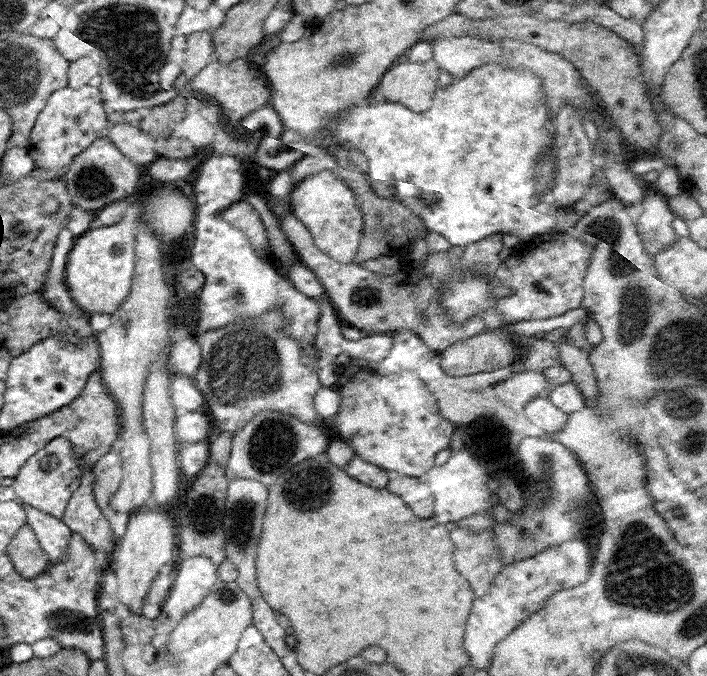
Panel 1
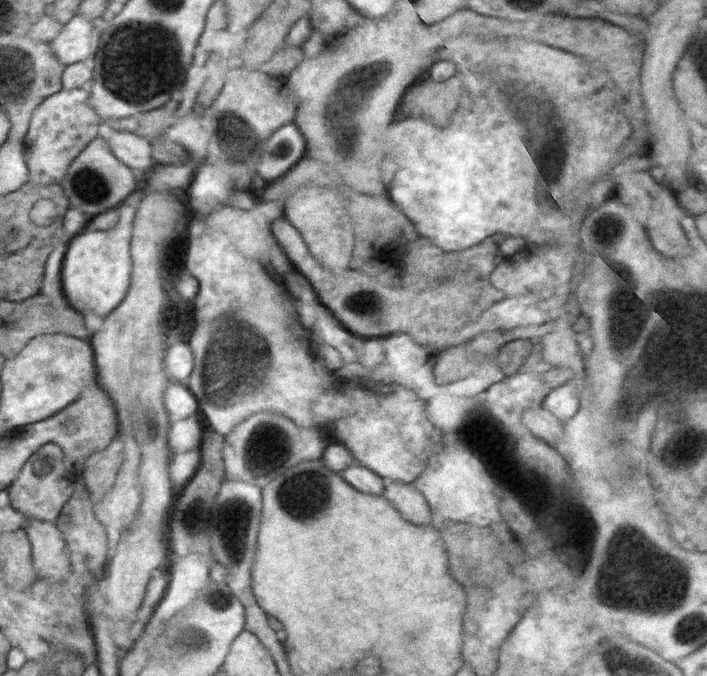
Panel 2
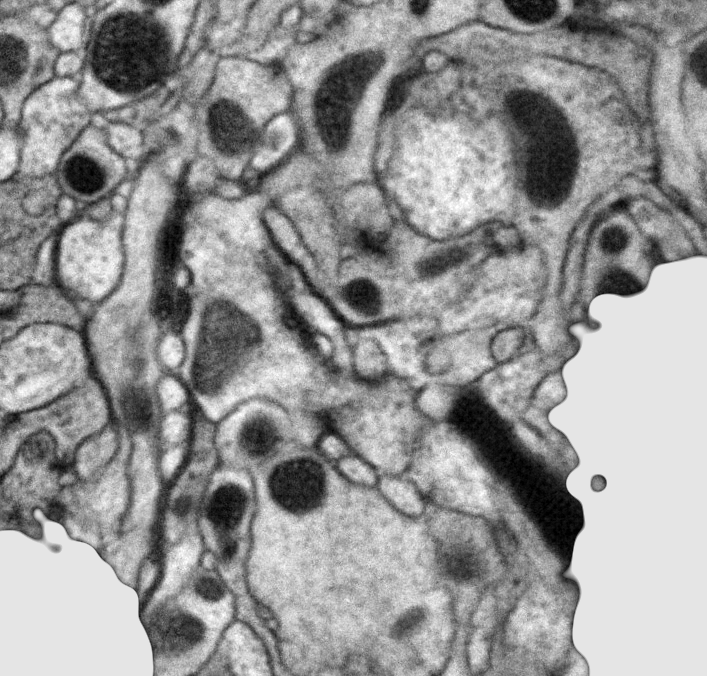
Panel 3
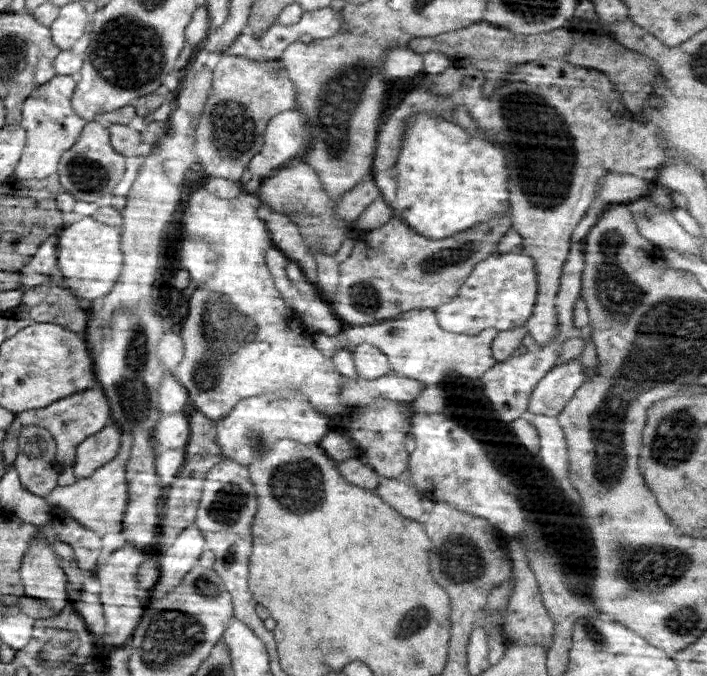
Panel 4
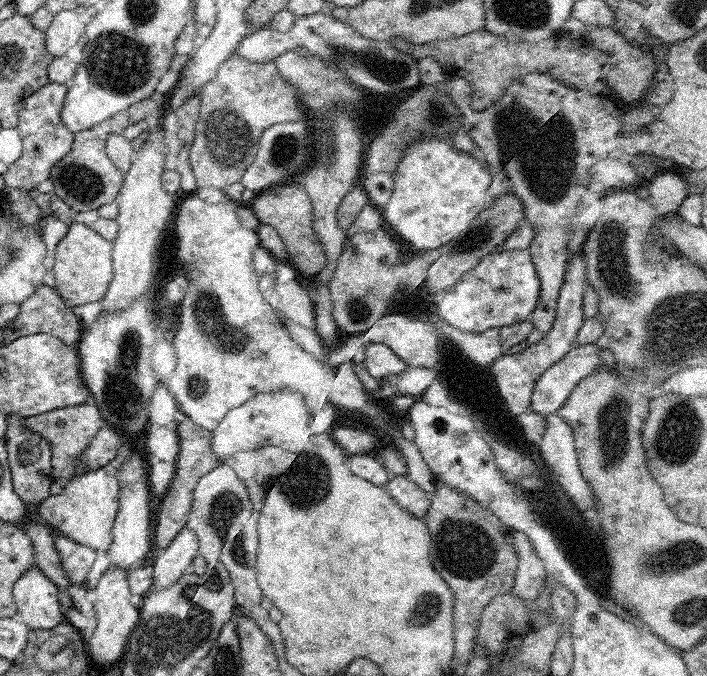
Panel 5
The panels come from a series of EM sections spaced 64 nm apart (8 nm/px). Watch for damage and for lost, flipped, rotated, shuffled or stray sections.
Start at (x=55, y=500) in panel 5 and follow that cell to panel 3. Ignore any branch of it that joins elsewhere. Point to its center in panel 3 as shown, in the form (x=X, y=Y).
(x=106, y=500)

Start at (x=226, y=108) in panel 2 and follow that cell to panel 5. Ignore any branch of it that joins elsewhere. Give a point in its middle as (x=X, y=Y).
(x=246, y=98)

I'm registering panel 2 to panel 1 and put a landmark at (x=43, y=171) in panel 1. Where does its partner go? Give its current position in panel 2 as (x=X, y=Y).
(x=37, y=176)

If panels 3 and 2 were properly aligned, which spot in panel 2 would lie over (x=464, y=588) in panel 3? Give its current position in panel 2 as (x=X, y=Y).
(x=472, y=599)

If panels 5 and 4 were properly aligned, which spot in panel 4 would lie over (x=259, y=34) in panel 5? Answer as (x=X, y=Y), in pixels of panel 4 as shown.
(x=266, y=25)

